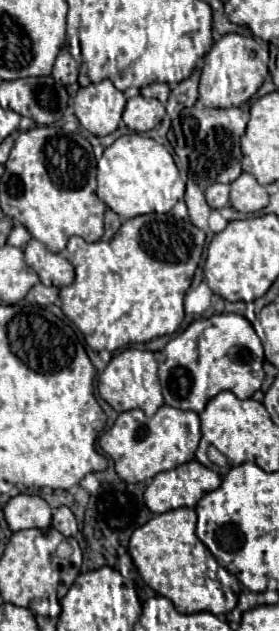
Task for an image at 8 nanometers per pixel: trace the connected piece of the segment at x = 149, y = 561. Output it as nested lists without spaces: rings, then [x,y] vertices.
[[[180,507],[162,515],[152,517],[148,523],[138,527],[128,545],[128,553],[142,577],[158,595],[168,597],[178,613],[208,611],[214,615],[230,613],[240,595],[240,583],[224,567],[220,567],[196,537],[196,511]]]

